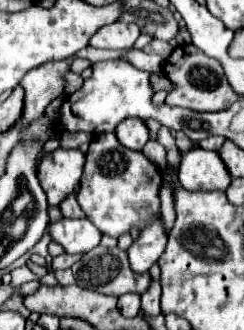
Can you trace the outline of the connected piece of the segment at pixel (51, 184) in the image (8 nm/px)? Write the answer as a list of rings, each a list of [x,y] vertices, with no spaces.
[[[58,148],[42,160],[38,168],[38,180],[42,190],[46,192],[48,206],[60,206],[60,202],[66,200],[66,196],[76,192],[82,168],[84,154],[80,150]]]

